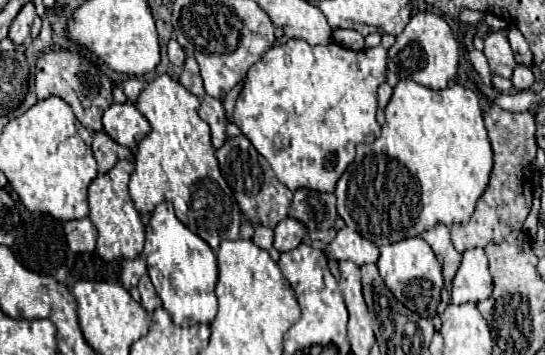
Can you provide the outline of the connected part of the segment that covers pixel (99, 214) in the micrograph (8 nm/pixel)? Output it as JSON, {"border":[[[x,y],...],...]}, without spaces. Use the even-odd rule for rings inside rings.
{"border":[[[129,159],[117,161],[107,173],[97,175],[89,185],[89,219],[97,227],[97,253],[105,261],[119,261],[119,259],[131,259],[131,255],[141,255],[143,243],[145,243],[145,225],[141,221],[139,211],[135,209],[131,197],[129,197],[129,177],[133,173],[135,165]]]}

